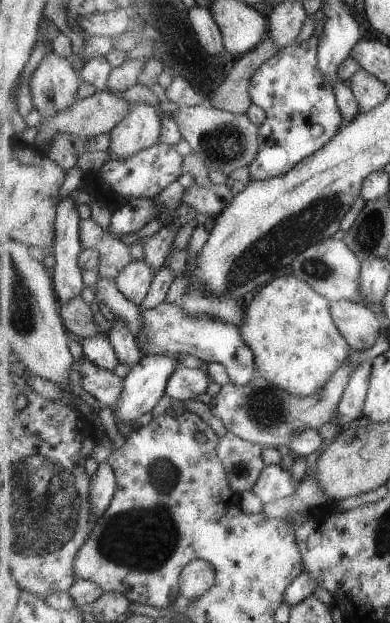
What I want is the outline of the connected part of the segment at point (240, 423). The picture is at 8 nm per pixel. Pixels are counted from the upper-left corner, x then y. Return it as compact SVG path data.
M346 362L332 376L330 384L316 396L296 396L286 388L280 388L266 378L258 377L250 384L239 386L232 381L221 386L220 391L209 402L210 412L220 418L227 431L243 440L259 443L263 448L290 449L294 432L304 432L308 428L318 430L326 422L330 423L334 412L339 408L348 380L360 366L358 362Z

